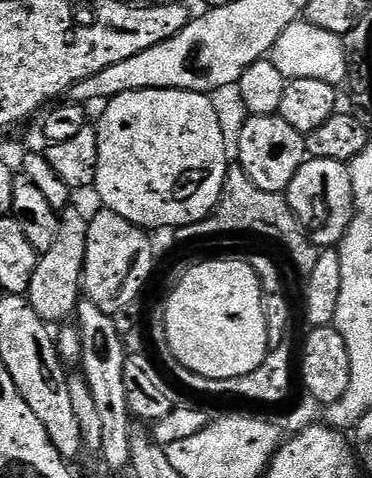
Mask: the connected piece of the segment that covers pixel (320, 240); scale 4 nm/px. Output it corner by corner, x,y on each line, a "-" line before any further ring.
310,157
296,171
296,179
292,179
284,196
306,234
319,247
337,246
354,218
354,188
350,165
345,161

